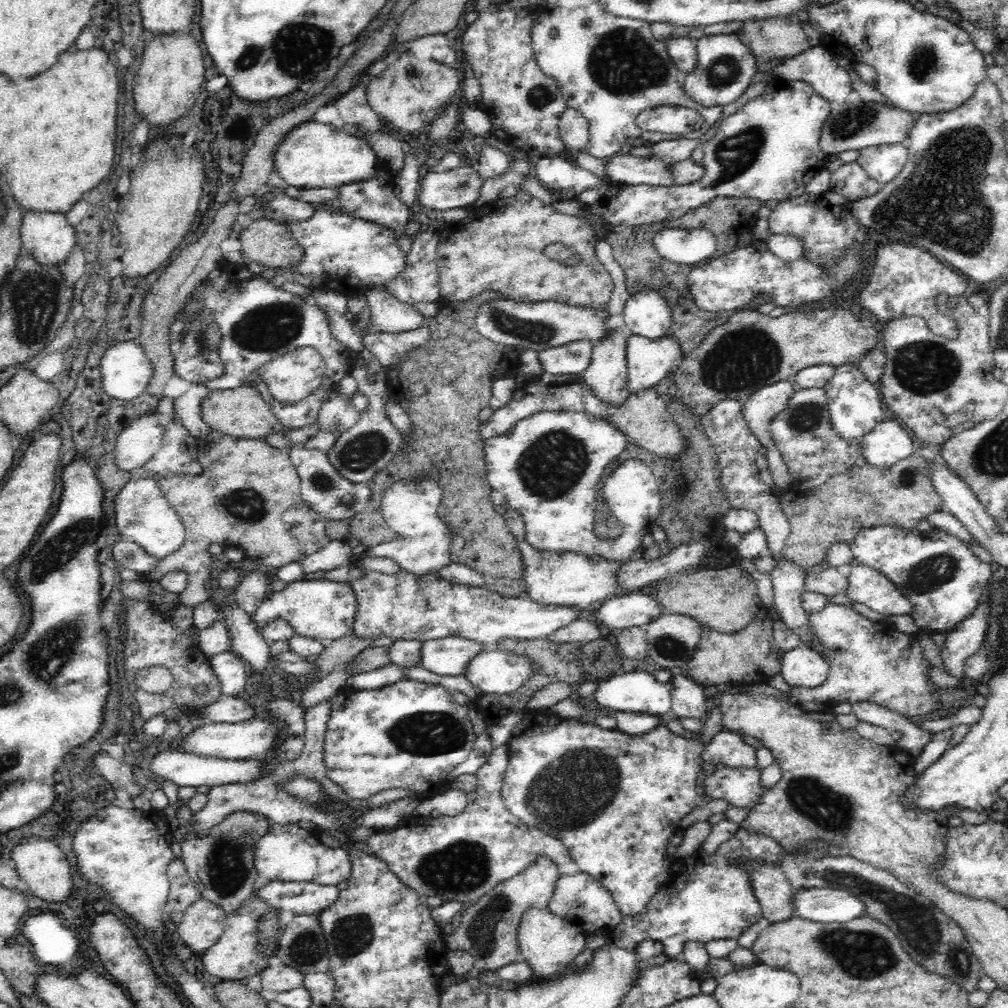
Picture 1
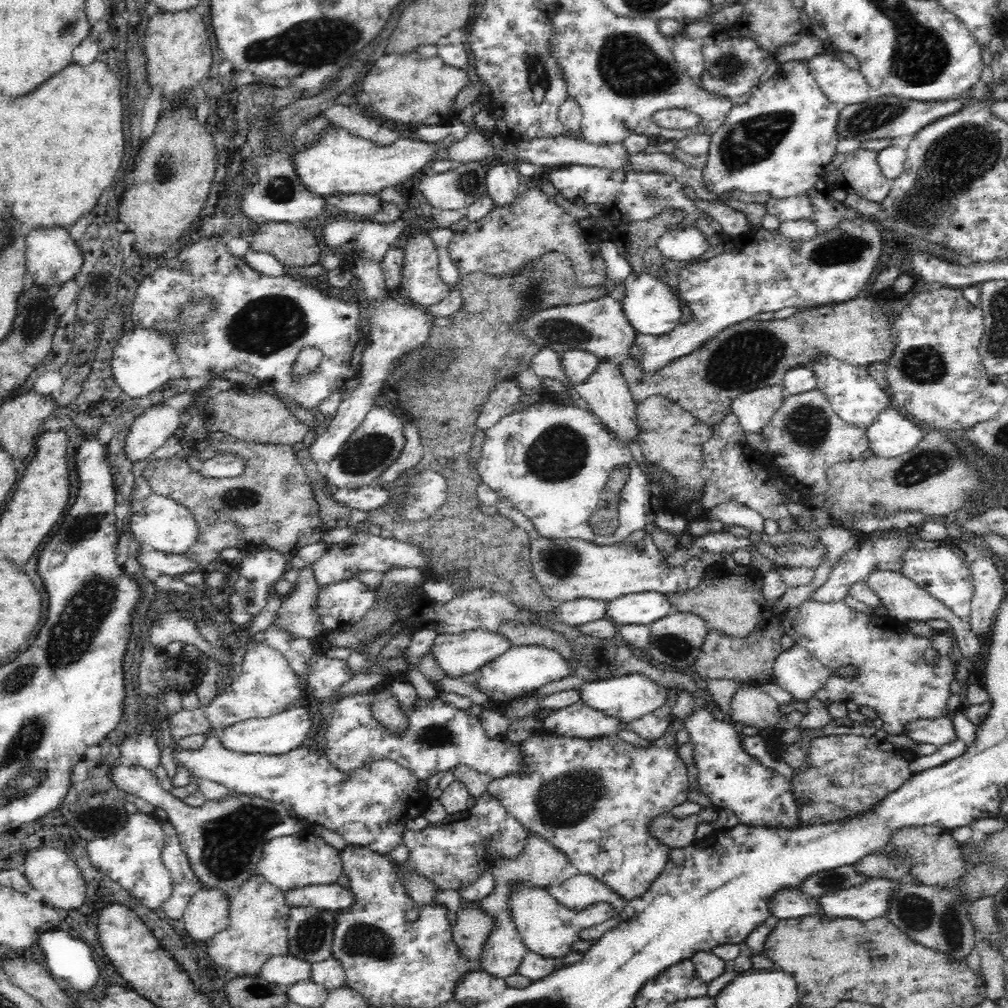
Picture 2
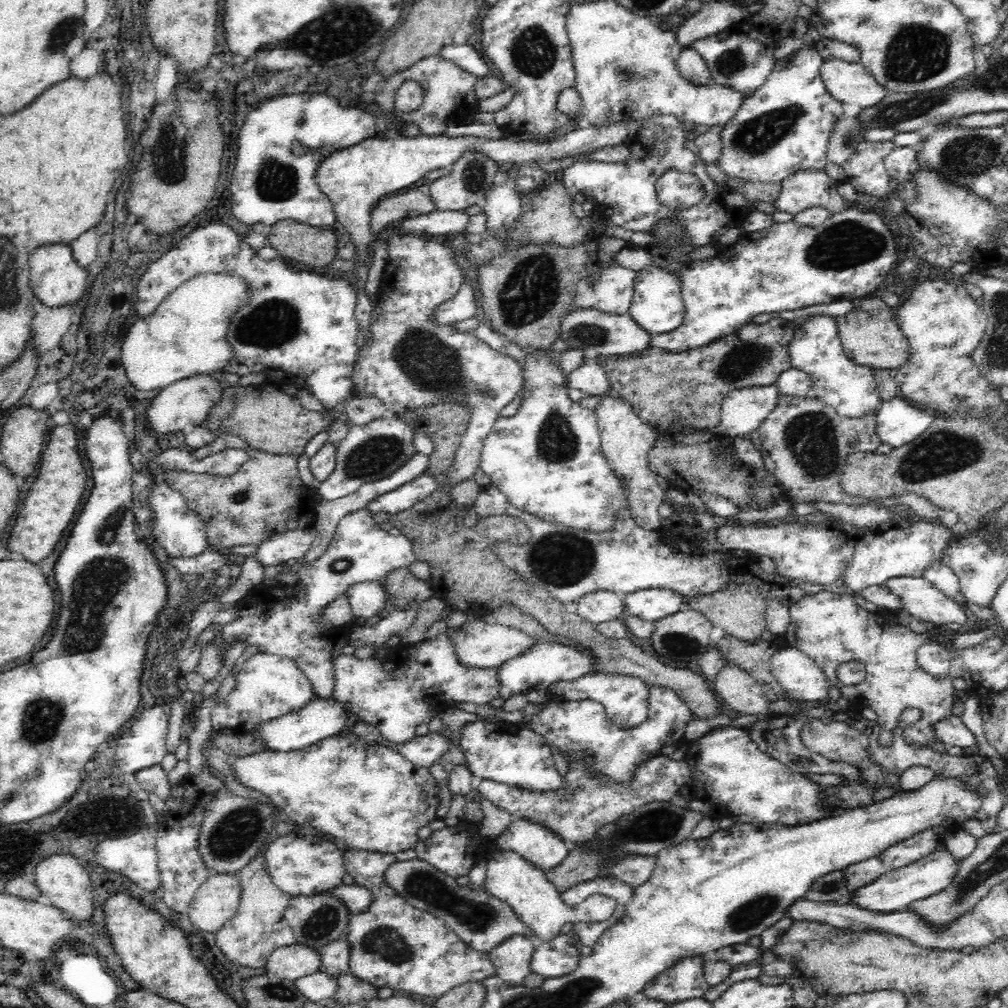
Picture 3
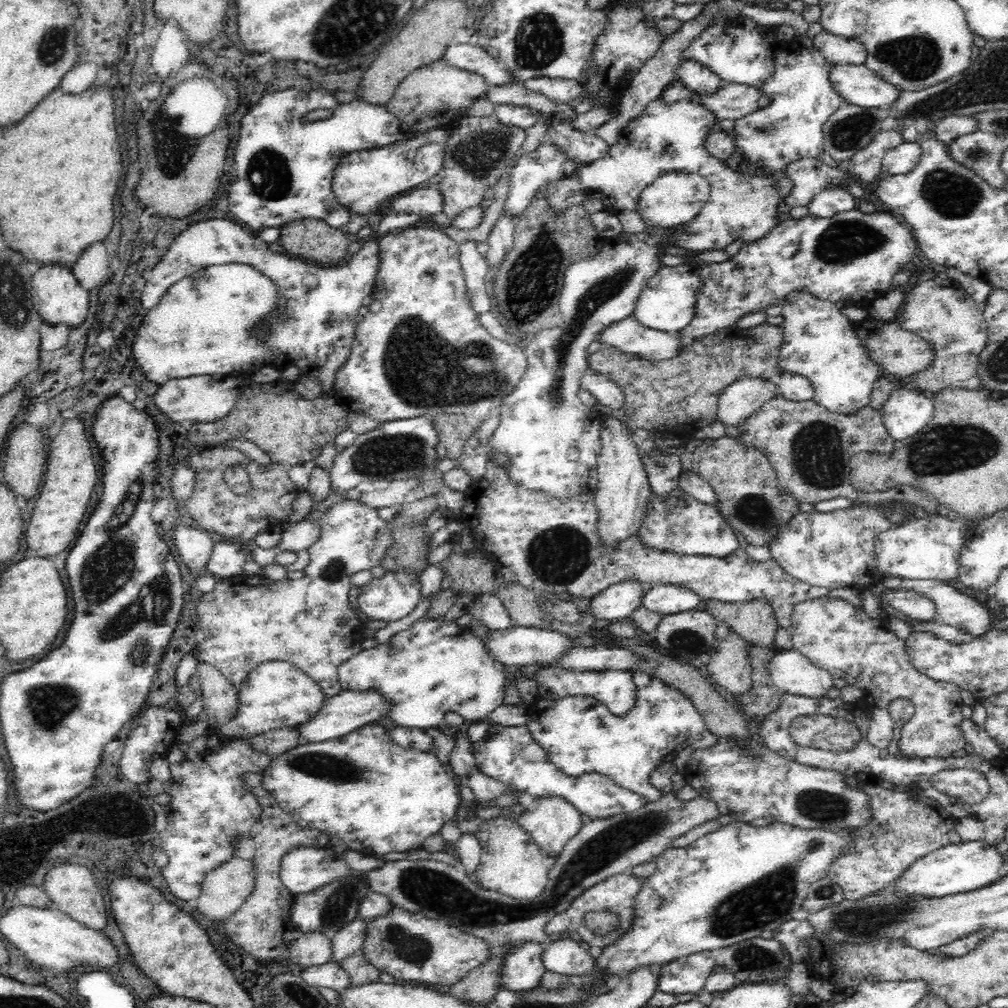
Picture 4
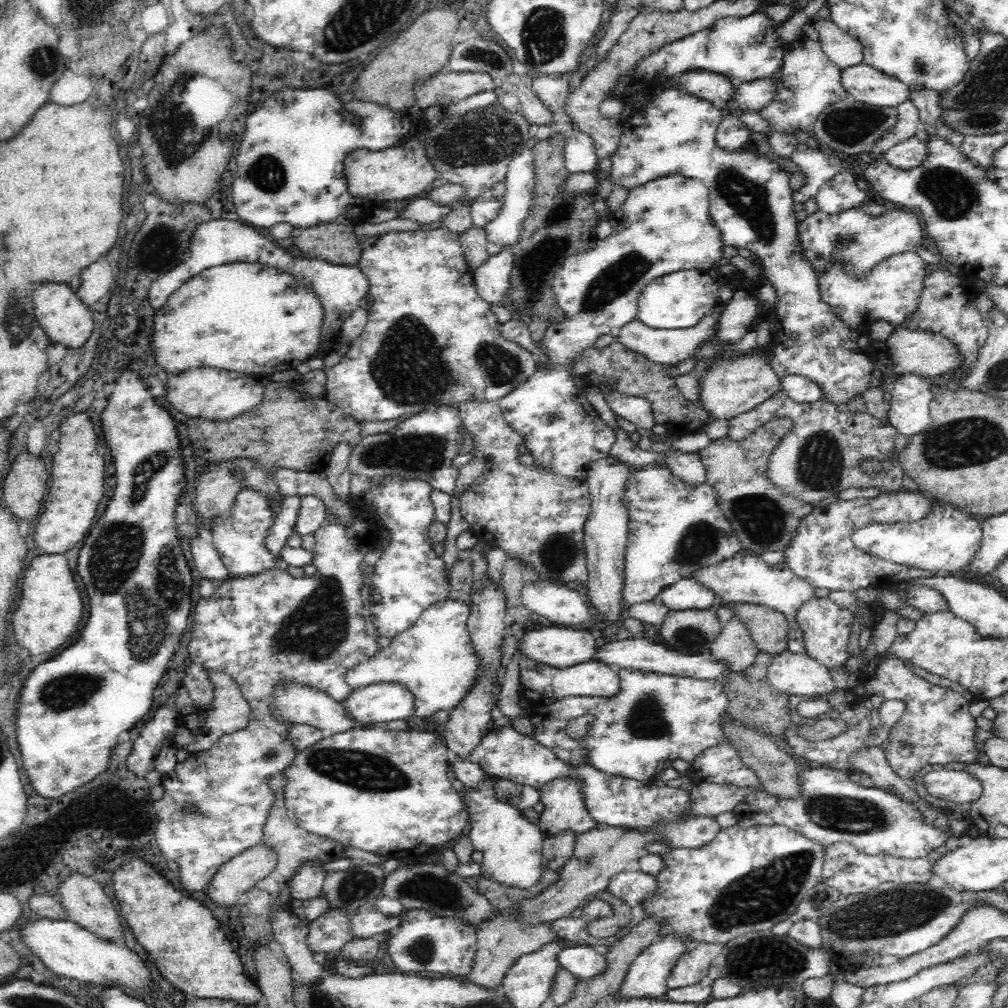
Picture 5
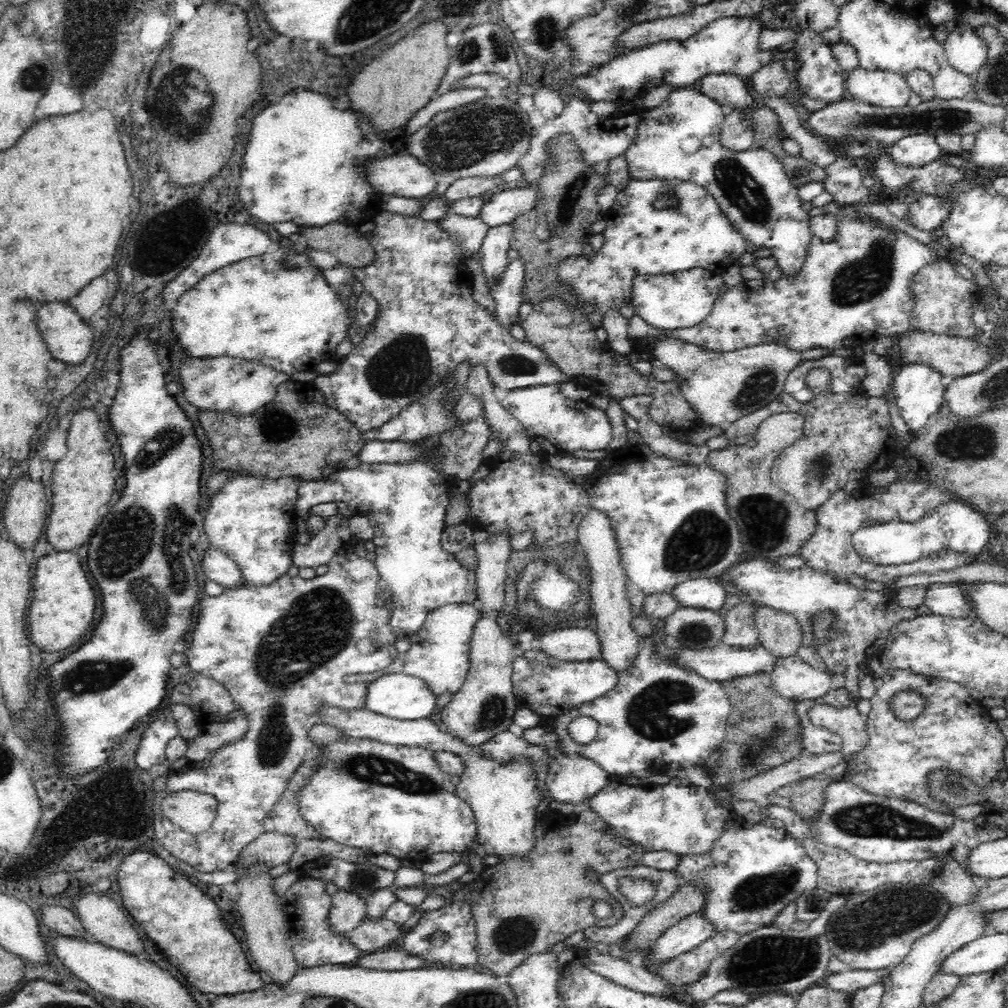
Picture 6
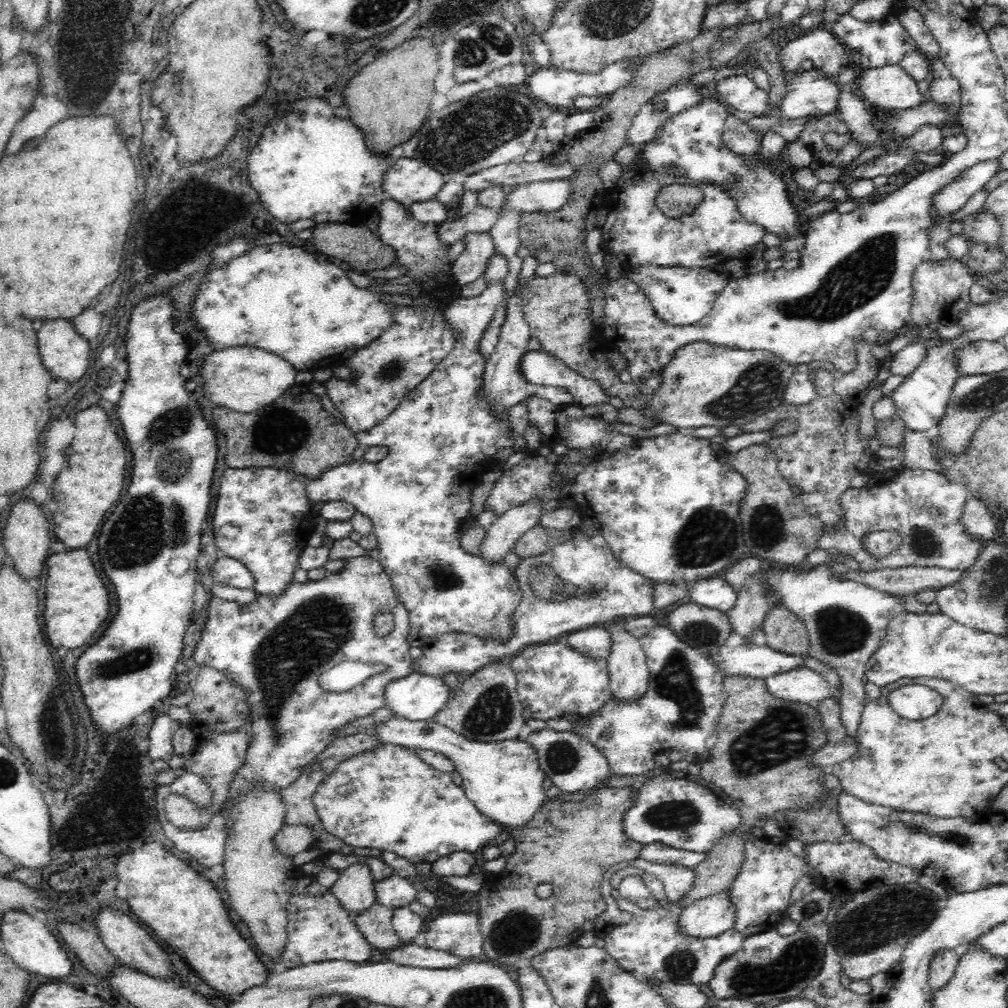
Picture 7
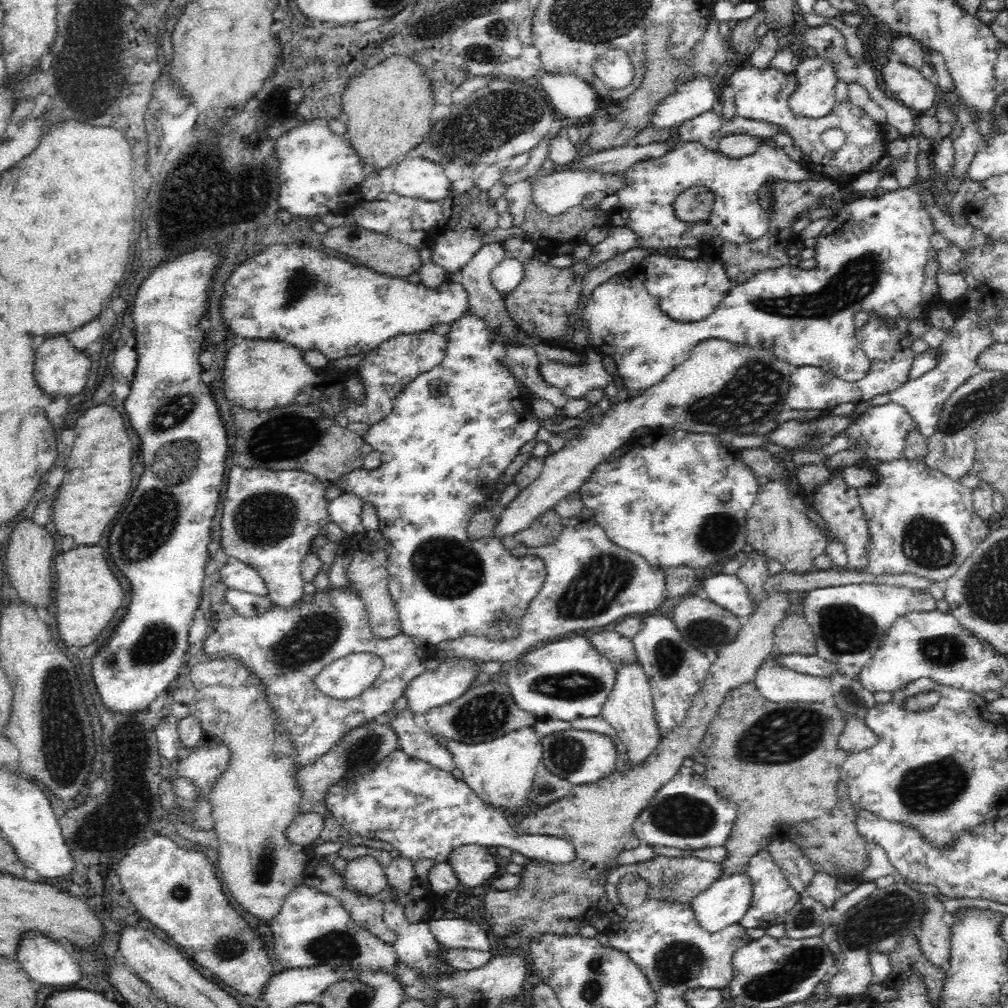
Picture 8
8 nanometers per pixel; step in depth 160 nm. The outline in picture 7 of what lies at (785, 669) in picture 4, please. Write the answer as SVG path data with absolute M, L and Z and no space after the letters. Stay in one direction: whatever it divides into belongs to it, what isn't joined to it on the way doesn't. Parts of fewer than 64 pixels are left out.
M808 667L764 677L763 683L774 698L807 705L832 696L829 682Z

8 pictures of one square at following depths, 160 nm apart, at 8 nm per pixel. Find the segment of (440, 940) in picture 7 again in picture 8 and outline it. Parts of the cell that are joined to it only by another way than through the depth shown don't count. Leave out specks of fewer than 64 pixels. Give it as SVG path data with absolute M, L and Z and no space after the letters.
M437 918L427 922L436 940L445 948L470 948L490 951L488 934L470 920L463 918Z

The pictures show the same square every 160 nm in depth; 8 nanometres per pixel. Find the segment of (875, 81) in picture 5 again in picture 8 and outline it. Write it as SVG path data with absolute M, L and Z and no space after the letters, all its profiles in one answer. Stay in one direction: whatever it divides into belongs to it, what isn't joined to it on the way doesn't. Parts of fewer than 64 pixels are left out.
M890 57L881 70L887 90L904 106L918 112L926 112L936 107L940 92L935 80L924 78L918 68L903 64Z

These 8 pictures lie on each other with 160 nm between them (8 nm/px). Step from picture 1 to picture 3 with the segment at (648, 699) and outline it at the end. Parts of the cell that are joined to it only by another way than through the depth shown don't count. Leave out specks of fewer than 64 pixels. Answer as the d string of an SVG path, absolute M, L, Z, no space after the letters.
M594 672L581 676L576 680L560 681L549 684L549 692L558 694L566 700L594 700L604 705L606 716L619 728L634 728L648 716L648 691L646 683L635 676L626 676L624 673Z

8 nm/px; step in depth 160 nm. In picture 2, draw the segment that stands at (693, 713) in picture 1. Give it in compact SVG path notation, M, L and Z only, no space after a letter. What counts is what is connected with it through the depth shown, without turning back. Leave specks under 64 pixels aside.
M696 706L694 714L683 723L683 727L690 734L689 745L693 747L692 758L694 767L698 769L696 780L701 793L707 795L716 810L730 810L738 822L743 825L755 827L789 828L798 827L798 814L801 810L801 802L797 802L792 781L784 778L783 774L767 768L760 760L745 750L743 738L739 727L728 719L717 721L710 715L707 709Z

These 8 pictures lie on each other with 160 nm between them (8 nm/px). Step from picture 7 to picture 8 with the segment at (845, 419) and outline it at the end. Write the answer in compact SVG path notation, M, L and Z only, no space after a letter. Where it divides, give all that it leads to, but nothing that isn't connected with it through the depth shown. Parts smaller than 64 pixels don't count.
M838 472L826 486L822 486L822 490L814 490L813 494L813 508L826 520L826 524L828 524L832 534L844 543L850 568L866 571L866 568L870 566L868 546L872 543L872 538L870 525L868 525L868 519L864 516L857 489L848 486L843 481L841 473Z

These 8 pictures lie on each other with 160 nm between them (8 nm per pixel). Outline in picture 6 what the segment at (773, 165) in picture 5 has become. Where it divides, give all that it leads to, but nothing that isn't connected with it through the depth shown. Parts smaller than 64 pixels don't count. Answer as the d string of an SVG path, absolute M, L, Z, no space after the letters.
M694 86L674 88L659 107L640 113L635 120L638 138L624 152L629 175L640 180L692 181L701 186L718 201L730 223L750 243L772 251L771 257L776 259L776 267L781 269L782 277L792 278L802 268L809 240L813 237L810 214L802 208L803 200L798 196L797 186L792 185L783 164L772 152L762 147L742 152L724 147L720 140L724 118L722 106L716 99L694 89Z

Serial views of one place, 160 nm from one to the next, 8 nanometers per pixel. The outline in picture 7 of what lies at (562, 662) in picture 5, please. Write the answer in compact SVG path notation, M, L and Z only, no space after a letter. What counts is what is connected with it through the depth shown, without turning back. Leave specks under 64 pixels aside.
M606 626L568 634L563 641L589 657L607 658L612 650L612 635Z

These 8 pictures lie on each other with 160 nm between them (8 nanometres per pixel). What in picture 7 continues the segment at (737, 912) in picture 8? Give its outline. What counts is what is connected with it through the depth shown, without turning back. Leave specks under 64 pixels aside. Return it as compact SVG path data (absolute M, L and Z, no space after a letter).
M727 889L685 904L678 929L694 937L715 937L734 927L736 905Z

